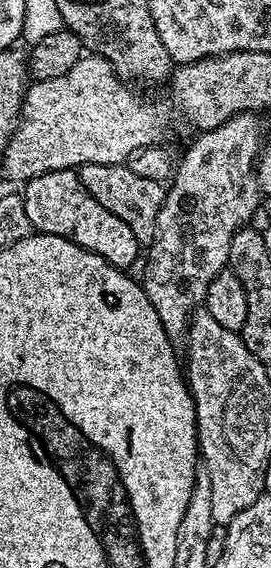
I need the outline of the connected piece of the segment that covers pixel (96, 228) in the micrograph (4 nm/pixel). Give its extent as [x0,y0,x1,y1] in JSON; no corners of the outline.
[21,170,140,270]

